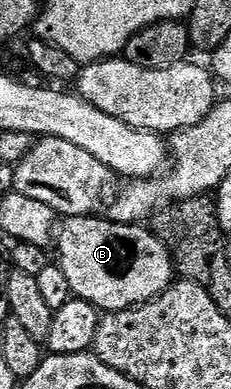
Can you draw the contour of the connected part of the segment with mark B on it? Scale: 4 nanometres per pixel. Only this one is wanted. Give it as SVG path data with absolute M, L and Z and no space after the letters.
M85 214L76 218L64 217L55 227L53 254L54 250L59 257L56 259L61 272L65 272L65 277L69 279L72 295L85 300L100 312L131 310L134 306L151 302L164 294L177 278L167 245L143 224L126 226L120 222L112 222L106 216Z

